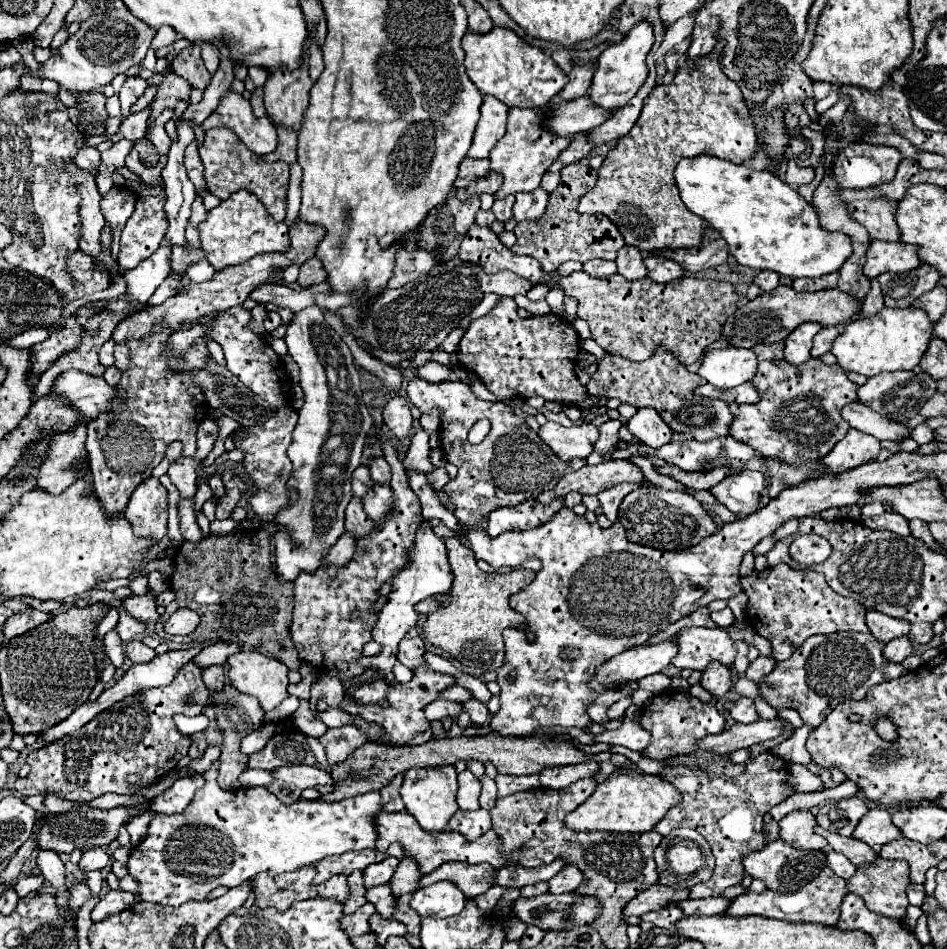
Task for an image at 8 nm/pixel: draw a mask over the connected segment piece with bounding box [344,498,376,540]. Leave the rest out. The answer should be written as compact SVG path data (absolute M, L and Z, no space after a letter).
M358 498L350 500L350 504L346 508L346 522L344 522L344 526L346 526L346 532L354 534L356 540L360 540L362 536L368 536L376 528L376 524L366 516L366 512L362 508L362 500L358 500Z

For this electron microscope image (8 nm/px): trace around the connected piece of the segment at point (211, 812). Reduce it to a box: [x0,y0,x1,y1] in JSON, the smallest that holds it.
[126,768,382,906]

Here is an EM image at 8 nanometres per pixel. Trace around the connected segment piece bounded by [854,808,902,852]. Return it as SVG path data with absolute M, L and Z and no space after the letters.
M884 808L868 810L866 816L862 816L860 824L854 830L854 838L870 844L876 852L880 852L880 848L886 842L898 840L900 836L902 836L902 832L898 832L894 822L890 820L890 812Z

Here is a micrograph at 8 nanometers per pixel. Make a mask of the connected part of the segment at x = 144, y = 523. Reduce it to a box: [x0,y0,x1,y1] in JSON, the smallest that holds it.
[126,476,168,544]

